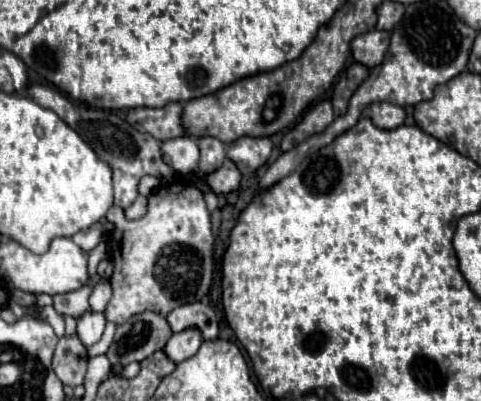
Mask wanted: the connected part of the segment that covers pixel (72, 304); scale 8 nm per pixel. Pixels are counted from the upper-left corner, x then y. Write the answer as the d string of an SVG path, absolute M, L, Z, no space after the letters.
M93 275L91 281L89 281L89 285L81 287L79 291L65 293L65 295L55 295L55 297L53 297L53 307L57 309L57 313L59 313L61 317L71 315L71 317L79 319L83 313L91 311L91 307L89 307L89 295L91 295L93 287L95 287L99 281L101 281L101 277L99 277L99 275Z

